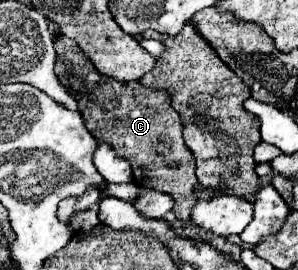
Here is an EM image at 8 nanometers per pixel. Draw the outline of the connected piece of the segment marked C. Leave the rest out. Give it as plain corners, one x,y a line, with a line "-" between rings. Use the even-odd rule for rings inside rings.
57,36
55,38
55,54
57,54
55,74
57,74
59,82
67,88
67,92
77,100
87,130
97,140
105,140
105,142
113,144
113,150
117,152
117,156
131,164
133,182
137,186
153,188
157,192
169,194
175,200
175,206
173,206
175,218
187,222
193,204
197,204
197,198
195,198
195,192
193,192
193,186
197,184
195,158
193,158
191,150
185,146
185,142
183,142
181,118
171,108
169,94
165,90
147,88
139,80
135,80
135,82
117,82
117,80
111,80
109,76
101,76
97,72
97,68
93,66
93,62
89,60
89,56
85,56
85,52
77,46
77,42
67,38
67,36

